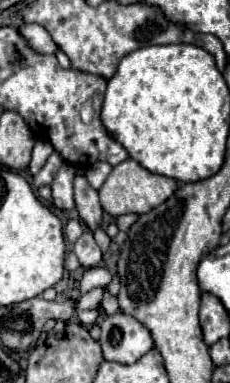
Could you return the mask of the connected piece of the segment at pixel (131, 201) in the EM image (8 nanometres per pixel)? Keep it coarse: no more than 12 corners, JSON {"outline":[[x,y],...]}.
{"outline":[[128,158],[102,184],[112,216],[146,214],[176,190]]}

